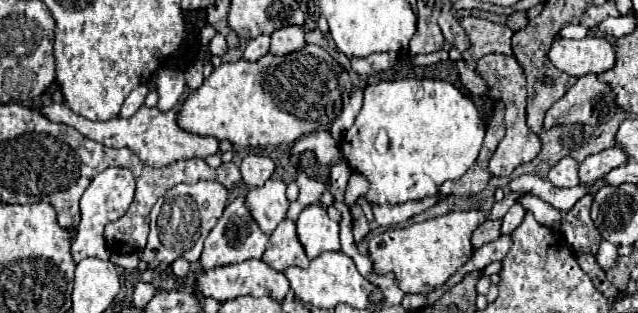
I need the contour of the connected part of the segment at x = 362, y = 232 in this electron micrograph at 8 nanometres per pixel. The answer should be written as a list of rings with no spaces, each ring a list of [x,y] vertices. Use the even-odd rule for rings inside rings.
[[[354,206],[354,208],[352,208],[352,218],[354,218],[354,224],[352,224],[354,244],[358,244],[358,242],[370,232],[370,228],[368,228],[368,220],[366,220],[366,216],[362,214],[362,208],[360,208],[360,206]]]

